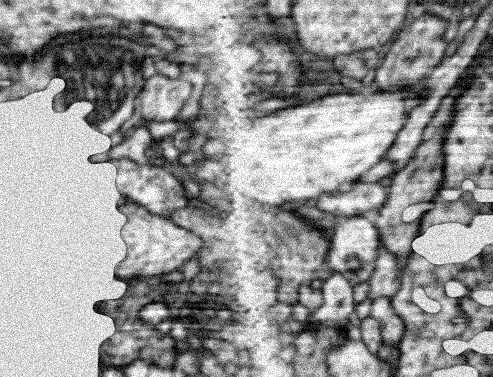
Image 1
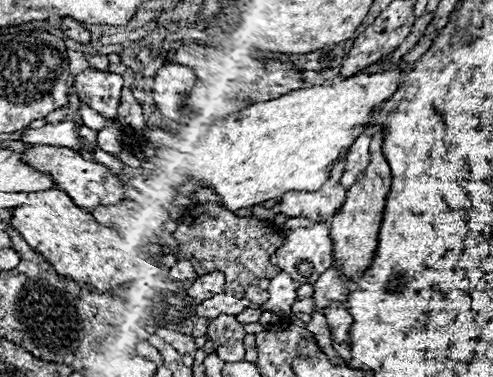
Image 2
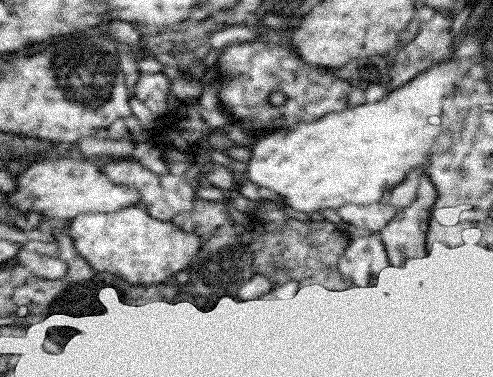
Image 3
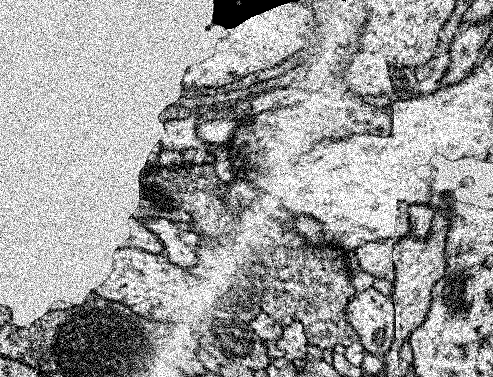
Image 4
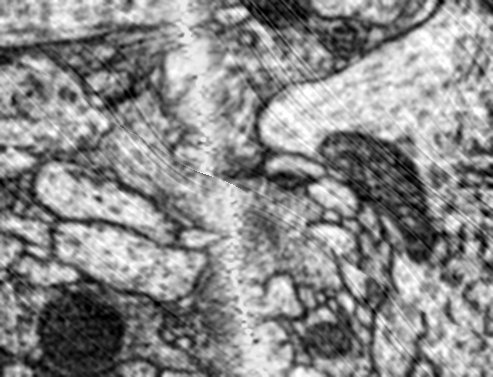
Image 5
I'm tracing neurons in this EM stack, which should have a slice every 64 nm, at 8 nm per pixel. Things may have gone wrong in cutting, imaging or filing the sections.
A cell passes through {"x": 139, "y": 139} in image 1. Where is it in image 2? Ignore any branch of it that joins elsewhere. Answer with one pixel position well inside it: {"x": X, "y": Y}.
{"x": 64, "y": 136}

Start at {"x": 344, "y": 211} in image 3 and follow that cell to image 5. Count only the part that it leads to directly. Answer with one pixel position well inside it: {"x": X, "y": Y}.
{"x": 332, "y": 194}

